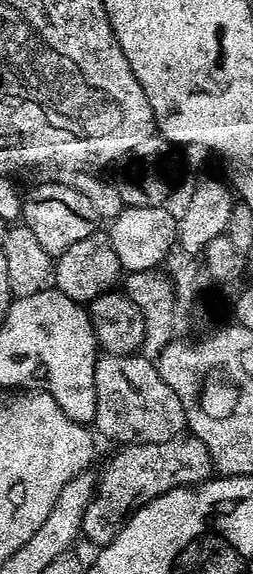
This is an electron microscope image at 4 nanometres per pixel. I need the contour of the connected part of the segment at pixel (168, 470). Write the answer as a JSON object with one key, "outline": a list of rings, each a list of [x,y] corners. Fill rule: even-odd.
{"outline":[[[188,432],[177,434],[170,440],[128,444],[117,450],[120,451],[113,456],[104,475],[98,478],[88,506],[84,509],[83,537],[88,537],[92,542],[97,541],[96,543],[105,537],[104,529],[107,526],[119,527],[127,519],[138,500],[157,498],[179,486],[195,486],[205,481],[214,470],[206,444],[202,444],[202,440]],[[100,537],[102,538],[99,540]]]}

